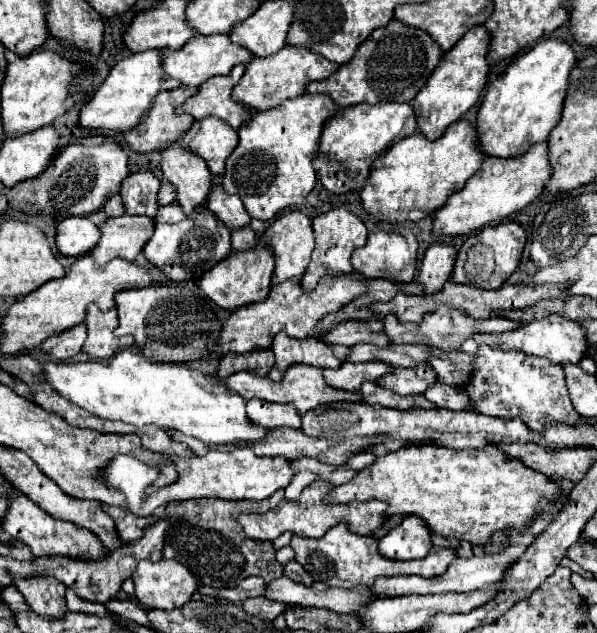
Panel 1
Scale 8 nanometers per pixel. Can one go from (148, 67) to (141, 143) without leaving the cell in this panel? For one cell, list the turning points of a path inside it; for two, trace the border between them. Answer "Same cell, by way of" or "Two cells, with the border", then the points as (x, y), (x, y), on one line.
Two cells, with the border (124, 134), (134, 129), (140, 121), (143, 121), (147, 112), (152, 108), (154, 99), (162, 91), (171, 91), (182, 86)

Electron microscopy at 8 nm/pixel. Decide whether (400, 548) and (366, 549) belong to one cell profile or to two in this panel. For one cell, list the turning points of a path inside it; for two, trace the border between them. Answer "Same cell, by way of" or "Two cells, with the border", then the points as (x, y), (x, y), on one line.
Two cells, with the border (377, 539), (377, 548), (380, 555), (396, 561), (423, 559), (433, 546)

